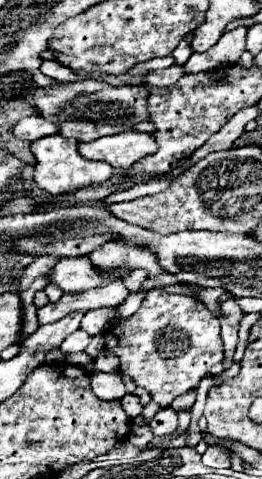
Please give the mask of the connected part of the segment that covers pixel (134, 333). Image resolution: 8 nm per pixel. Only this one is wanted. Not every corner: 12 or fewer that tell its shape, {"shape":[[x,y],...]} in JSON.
{"shape":[[148,291],[106,349],[160,407],[224,359],[194,297]]}

